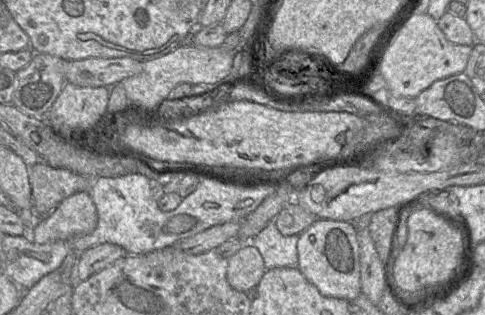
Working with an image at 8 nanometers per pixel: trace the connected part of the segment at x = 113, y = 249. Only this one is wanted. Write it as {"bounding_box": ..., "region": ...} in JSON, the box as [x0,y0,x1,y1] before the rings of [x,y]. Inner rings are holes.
{"bounding_box":[71,243,126,287],"region":[[[102,243],[80,253],[77,267],[71,276],[71,287],[96,274],[117,260],[125,257],[126,251],[112,243]]]}

